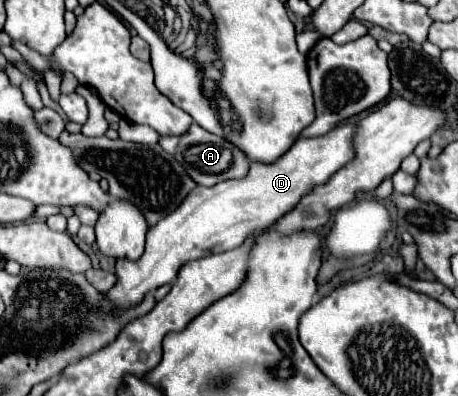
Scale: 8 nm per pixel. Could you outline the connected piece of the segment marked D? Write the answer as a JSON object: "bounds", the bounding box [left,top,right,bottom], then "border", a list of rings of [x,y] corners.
{"bounds":[105,122,355,310],"border":[[[345,122],[323,136],[297,138],[297,142],[279,160],[271,164],[251,162],[247,176],[241,180],[219,182],[211,188],[197,186],[191,190],[173,214],[165,216],[149,230],[145,254],[137,262],[125,258],[117,260],[117,284],[105,294],[105,298],[109,298],[109,302],[117,302],[121,310],[125,310],[125,306],[137,306],[147,292],[171,284],[185,262],[233,250],[241,246],[251,232],[269,228],[277,218],[295,208],[301,194],[311,192],[313,186],[331,178],[353,158],[353,132],[355,124]]]}

